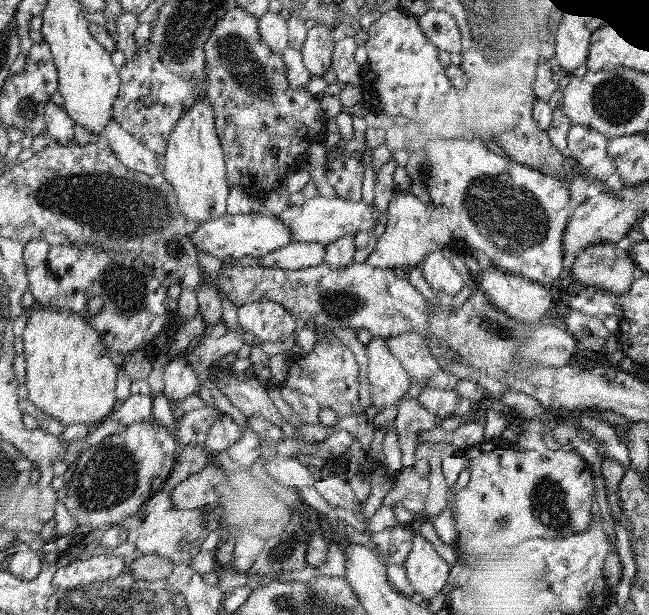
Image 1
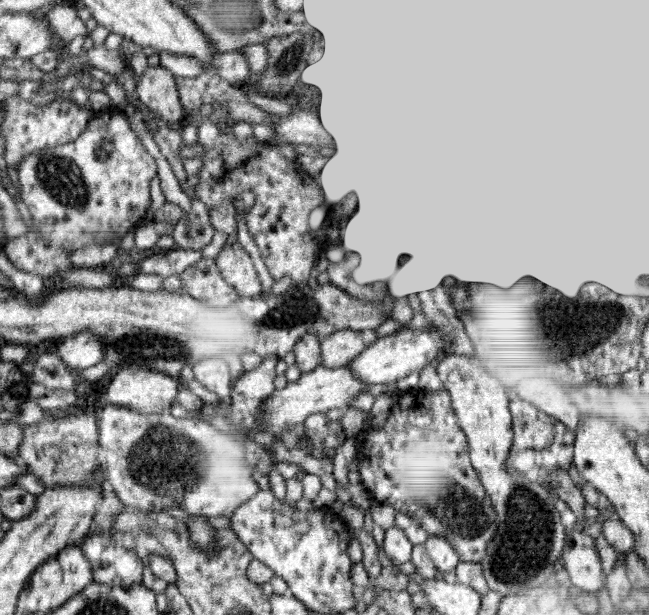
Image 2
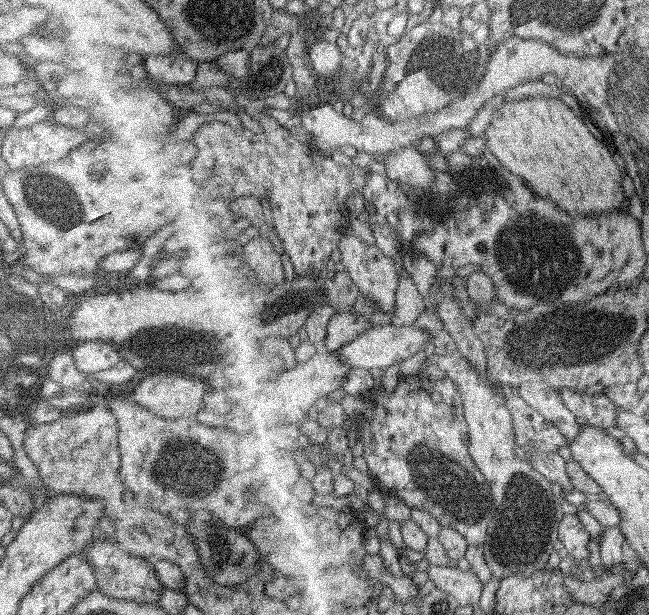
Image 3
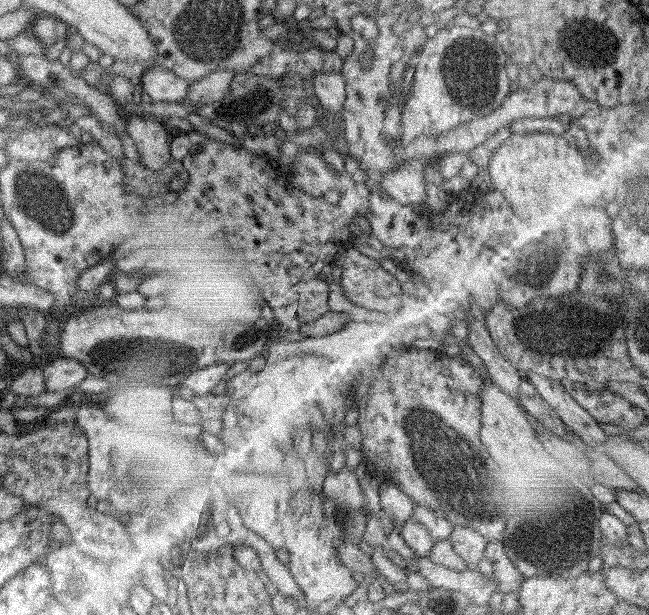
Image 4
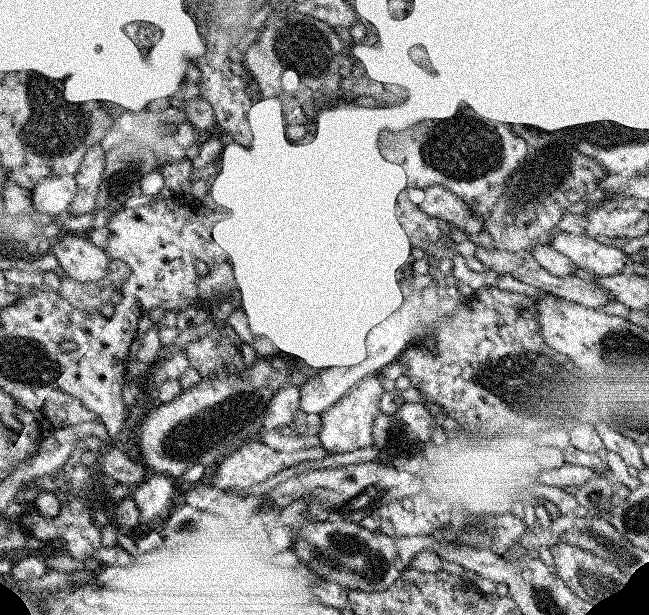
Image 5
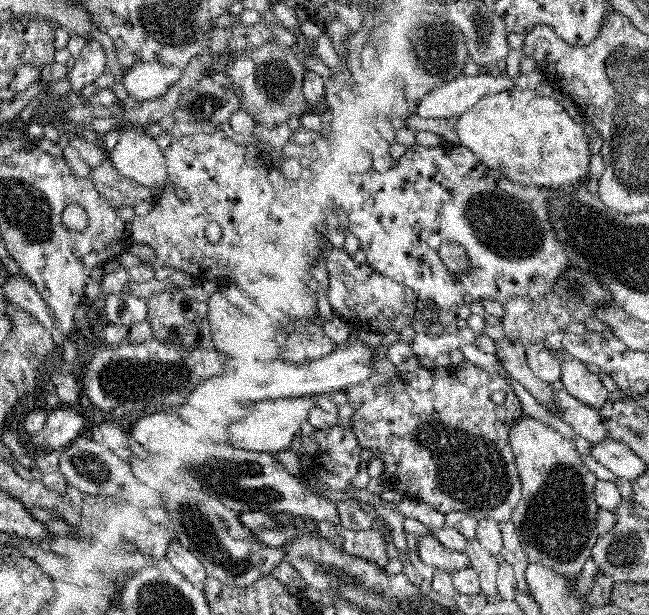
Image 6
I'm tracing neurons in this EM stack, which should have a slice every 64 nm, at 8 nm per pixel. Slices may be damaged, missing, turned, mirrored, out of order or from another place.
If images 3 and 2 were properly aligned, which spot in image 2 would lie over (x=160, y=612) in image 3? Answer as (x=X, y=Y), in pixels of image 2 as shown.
(x=147, y=602)

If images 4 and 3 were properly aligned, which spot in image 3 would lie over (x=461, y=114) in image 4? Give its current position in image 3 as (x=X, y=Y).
(x=447, y=94)

